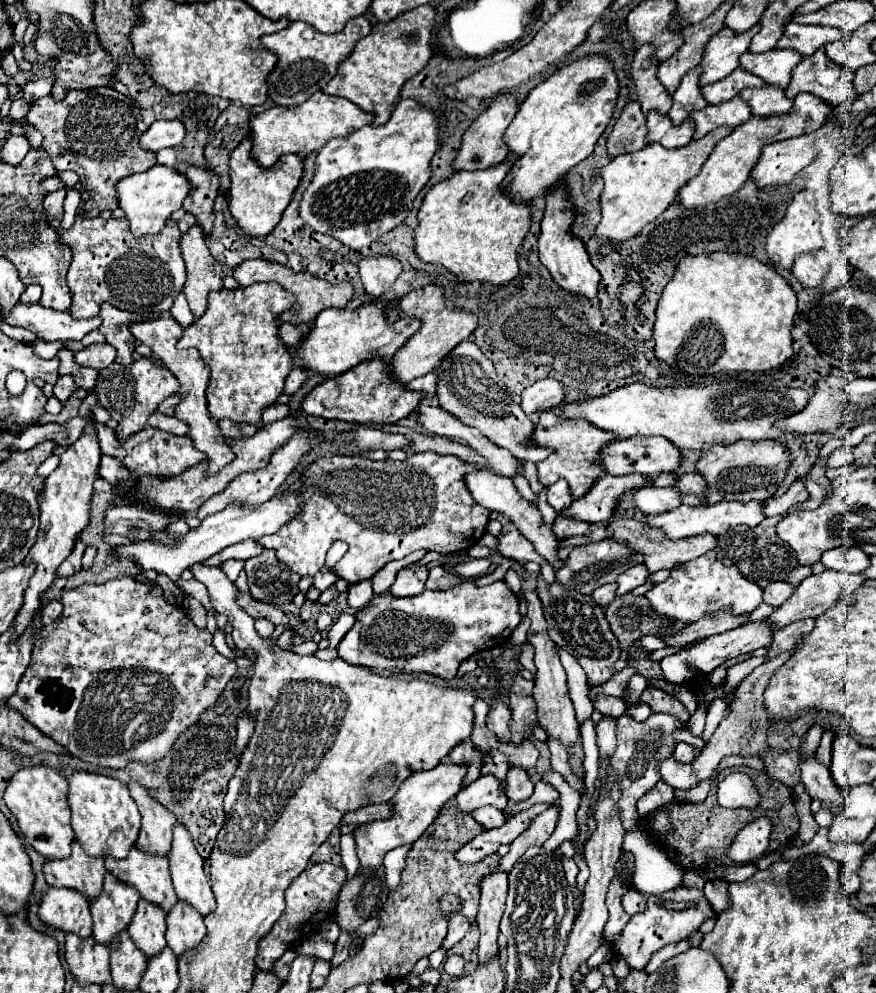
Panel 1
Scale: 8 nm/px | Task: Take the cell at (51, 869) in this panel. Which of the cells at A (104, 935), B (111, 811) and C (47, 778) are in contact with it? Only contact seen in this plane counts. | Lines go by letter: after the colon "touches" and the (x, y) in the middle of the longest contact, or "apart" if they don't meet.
A: touches (102, 888)
B: touches (86, 852)
C: touches (63, 858)

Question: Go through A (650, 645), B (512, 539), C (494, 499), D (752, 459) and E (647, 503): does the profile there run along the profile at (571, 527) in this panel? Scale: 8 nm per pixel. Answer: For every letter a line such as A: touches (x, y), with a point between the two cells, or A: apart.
A: apart
B: apart
C: touches (554, 533)
D: apart
E: apart

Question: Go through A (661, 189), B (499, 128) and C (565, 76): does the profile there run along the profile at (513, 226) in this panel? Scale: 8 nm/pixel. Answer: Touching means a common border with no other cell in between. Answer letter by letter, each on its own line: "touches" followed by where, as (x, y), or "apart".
A: apart
B: touches (483, 168)
C: touches (514, 199)

